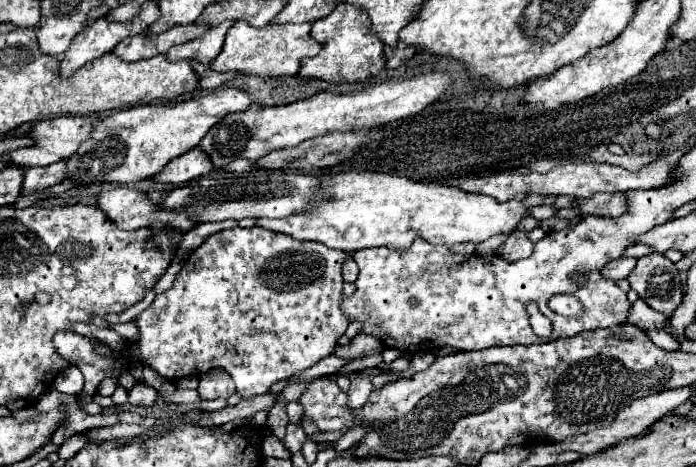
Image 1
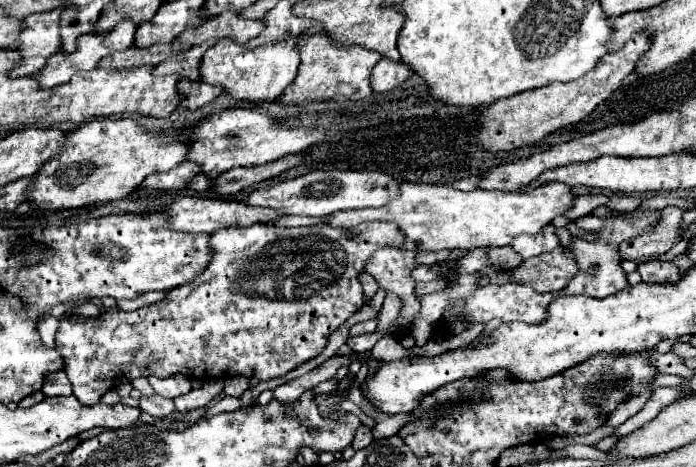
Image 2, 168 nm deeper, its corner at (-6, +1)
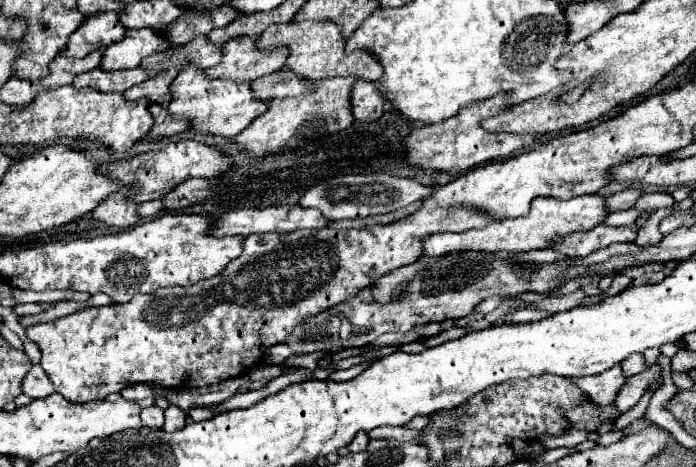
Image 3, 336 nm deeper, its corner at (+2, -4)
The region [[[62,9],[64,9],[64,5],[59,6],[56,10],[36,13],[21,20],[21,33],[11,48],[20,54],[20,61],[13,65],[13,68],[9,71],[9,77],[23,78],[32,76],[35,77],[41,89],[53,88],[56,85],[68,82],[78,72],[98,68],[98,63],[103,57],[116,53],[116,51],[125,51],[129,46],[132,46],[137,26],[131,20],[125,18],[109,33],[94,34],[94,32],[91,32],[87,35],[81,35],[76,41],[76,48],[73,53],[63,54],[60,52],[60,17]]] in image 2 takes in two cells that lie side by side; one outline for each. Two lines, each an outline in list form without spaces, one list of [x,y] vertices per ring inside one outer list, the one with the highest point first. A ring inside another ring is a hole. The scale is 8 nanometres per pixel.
[[[64,5],[56,10],[36,13],[21,20],[21,33],[12,50],[20,54],[20,61],[9,71],[11,78],[33,76],[53,54],[60,52],[60,17]]]
[[[125,18],[109,33],[94,34],[94,32],[91,32],[87,35],[81,35],[76,41],[76,48],[73,53],[63,54],[62,52],[57,52],[53,54],[47,59],[44,67],[33,74],[32,77],[35,77],[41,89],[49,89],[56,85],[66,83],[78,72],[98,68],[98,63],[103,57],[111,53],[116,53],[116,51],[125,51],[129,46],[132,46],[136,30],[137,26],[135,26],[131,20]]]

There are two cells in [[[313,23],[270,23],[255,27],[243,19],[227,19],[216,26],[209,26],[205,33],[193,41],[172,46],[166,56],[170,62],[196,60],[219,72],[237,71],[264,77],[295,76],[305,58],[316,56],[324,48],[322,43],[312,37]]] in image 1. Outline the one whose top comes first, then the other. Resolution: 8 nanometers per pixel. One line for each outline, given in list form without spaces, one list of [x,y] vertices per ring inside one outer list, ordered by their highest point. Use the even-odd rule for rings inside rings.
[[[227,19],[220,24],[216,24],[216,26],[209,26],[208,30],[199,38],[172,46],[166,53],[167,59],[170,59],[170,62],[189,59],[210,65],[219,56],[227,32],[233,24],[233,20]]]
[[[243,19],[234,21],[229,28],[223,48],[211,62],[210,66],[219,72],[237,71],[237,73],[259,75],[264,77],[295,76],[302,61],[312,58],[323,50],[324,45],[312,37],[312,22],[303,23],[270,23],[255,27]]]

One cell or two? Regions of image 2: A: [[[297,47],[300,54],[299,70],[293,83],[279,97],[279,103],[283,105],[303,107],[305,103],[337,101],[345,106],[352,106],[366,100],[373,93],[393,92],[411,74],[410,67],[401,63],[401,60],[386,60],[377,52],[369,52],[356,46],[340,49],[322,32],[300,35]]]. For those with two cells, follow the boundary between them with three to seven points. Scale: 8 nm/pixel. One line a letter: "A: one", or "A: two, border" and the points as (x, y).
A: two, border (382, 57), (372, 67), (370, 72), (369, 83), (373, 92)

